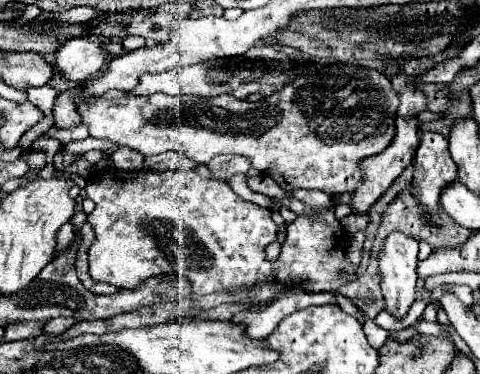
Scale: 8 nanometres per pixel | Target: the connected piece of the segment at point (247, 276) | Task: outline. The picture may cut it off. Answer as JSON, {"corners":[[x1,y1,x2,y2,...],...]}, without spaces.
{"corners":[[105,170,99,172,95,178,91,178,87,182,87,198,95,202,95,210,87,216,93,232,95,232,95,242,89,248,89,274,95,282,107,282,113,284,117,288,135,288,139,286,143,280,157,276,157,274,165,274,165,272,177,272,183,278,187,278,193,286,193,292,199,296,211,294,211,292,219,292,219,290,241,290,241,288,253,288,255,284,261,282,271,282,273,274,271,274,271,262,265,260,265,246,271,244,277,236,277,224,271,220,271,212,263,206,257,206,253,202,243,200,241,196,237,196,231,186,227,182,221,180,205,180,201,178,197,172,193,170,165,170,165,172,153,172,153,170]]}

